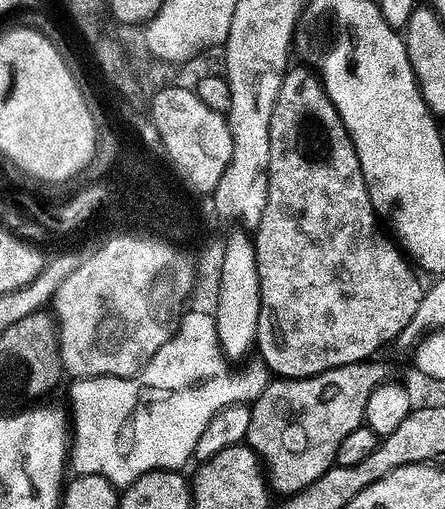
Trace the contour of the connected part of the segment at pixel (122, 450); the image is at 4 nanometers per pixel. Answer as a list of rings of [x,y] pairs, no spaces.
[[[192,311],[185,313],[183,319],[180,320],[176,335],[137,376],[132,376],[129,380],[103,376],[102,378],[90,378],[89,380],[76,380],[73,383],[72,408],[70,407],[70,464],[76,476],[101,476],[109,480],[118,490],[127,490],[132,487],[134,482],[138,482],[138,478],[142,478],[151,472],[180,472],[184,470],[188,463],[193,463],[198,438],[202,438],[202,434],[206,434],[206,426],[210,426],[212,419],[222,409],[227,408],[230,404],[253,404],[265,392],[272,376],[270,372],[266,371],[263,363],[255,362],[256,364],[250,365],[245,372],[232,374],[230,368],[232,366],[228,363],[219,342],[215,315],[209,311],[208,313]]]

